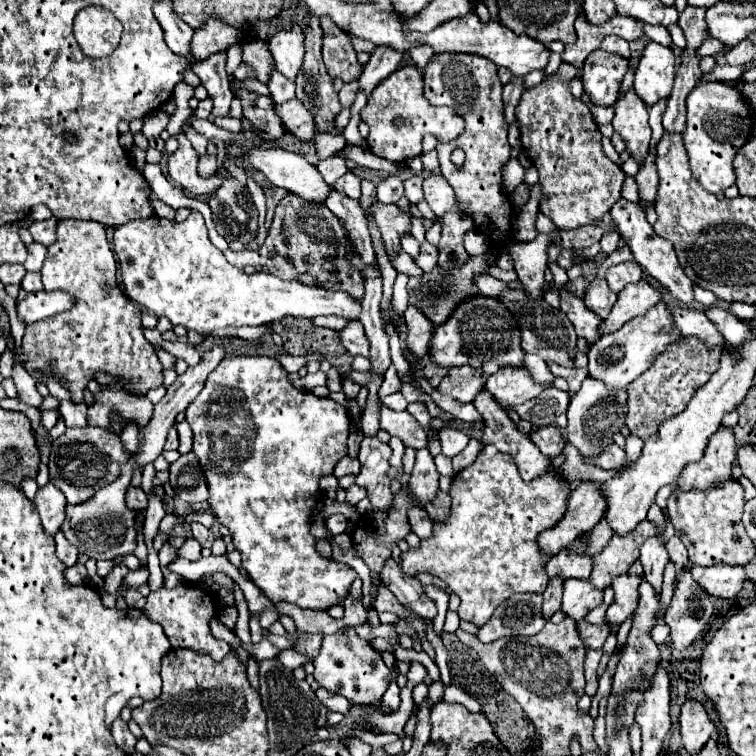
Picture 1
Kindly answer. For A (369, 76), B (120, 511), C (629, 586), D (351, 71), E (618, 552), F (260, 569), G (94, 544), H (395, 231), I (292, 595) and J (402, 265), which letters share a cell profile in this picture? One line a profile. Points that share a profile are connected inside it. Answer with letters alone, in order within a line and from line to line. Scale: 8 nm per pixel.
A
B G
C
D
E
F I
H
J

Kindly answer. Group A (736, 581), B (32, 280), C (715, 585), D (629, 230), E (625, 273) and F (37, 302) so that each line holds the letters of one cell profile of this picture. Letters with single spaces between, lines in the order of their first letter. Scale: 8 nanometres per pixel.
A C
B
D
E
F

